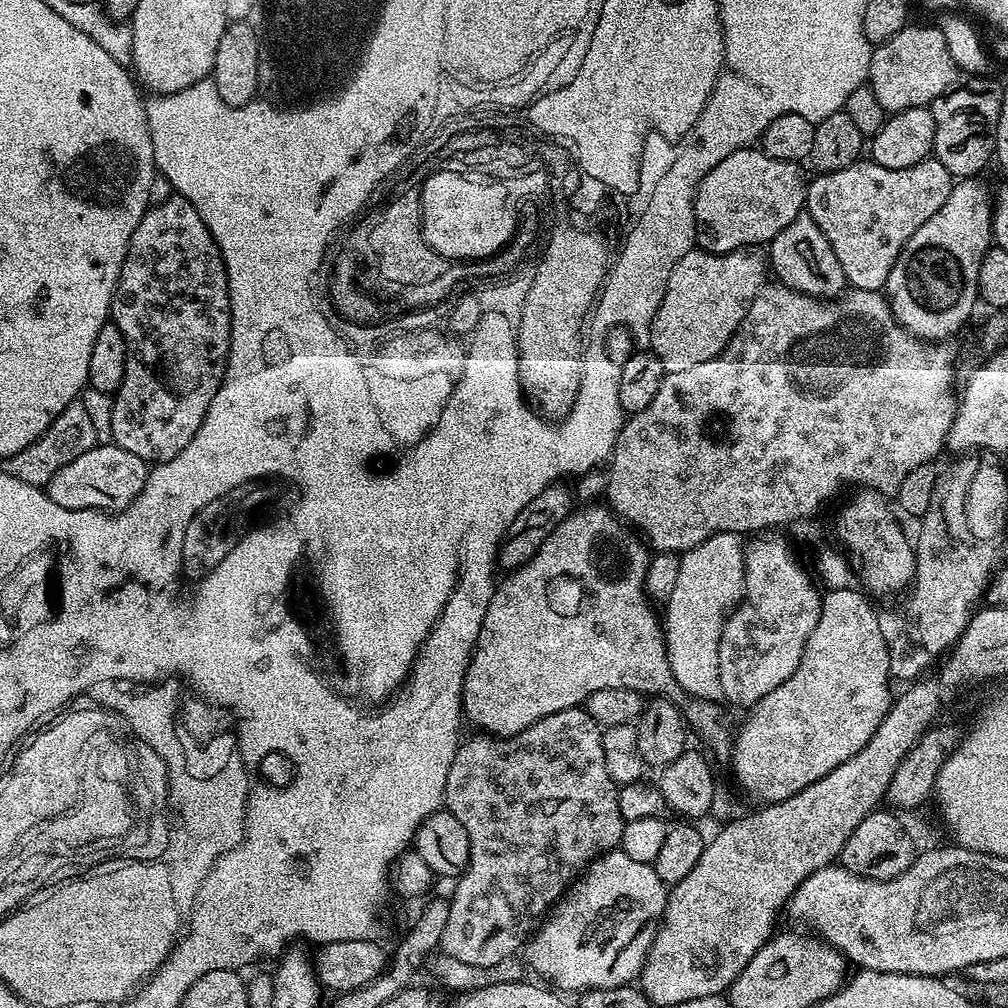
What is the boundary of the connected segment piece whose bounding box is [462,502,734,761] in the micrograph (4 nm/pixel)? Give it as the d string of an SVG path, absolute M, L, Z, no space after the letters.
M593 502L569 512L530 562L511 569L505 575L508 577L495 585L464 679L462 712L467 723L469 720L476 730L497 738L513 736L558 710L581 707L594 690L629 688L648 698L669 700L684 713L689 729L700 735L703 747L713 757L727 761L734 732L720 713L721 705L691 696L668 670L664 625L644 591L649 559L645 541L603 503Z

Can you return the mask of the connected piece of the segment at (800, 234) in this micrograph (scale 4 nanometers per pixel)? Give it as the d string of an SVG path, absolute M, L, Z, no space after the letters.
M801 214L794 218L788 226L770 241L770 268L775 279L796 292L805 292L817 298L835 298L845 291L846 281L842 274L842 266L838 266L838 258L834 258L834 250L830 250L830 242L826 242L826 234L818 230L814 218Z

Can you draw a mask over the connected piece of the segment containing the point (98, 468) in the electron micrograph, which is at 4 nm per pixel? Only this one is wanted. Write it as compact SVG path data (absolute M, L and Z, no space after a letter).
M96 444L60 470L46 485L48 497L66 510L98 510L115 514L123 512L138 498L142 486L148 480L150 465L147 460L122 450L117 444Z

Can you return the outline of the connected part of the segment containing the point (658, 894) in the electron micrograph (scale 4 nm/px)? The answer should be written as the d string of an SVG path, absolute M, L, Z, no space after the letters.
M619 850L603 853L572 881L568 891L556 901L543 923L533 931L526 944L528 964L541 976L541 981L564 994L632 984L644 968L667 901L668 888L650 864L634 862L634 858L626 858L626 854Z

